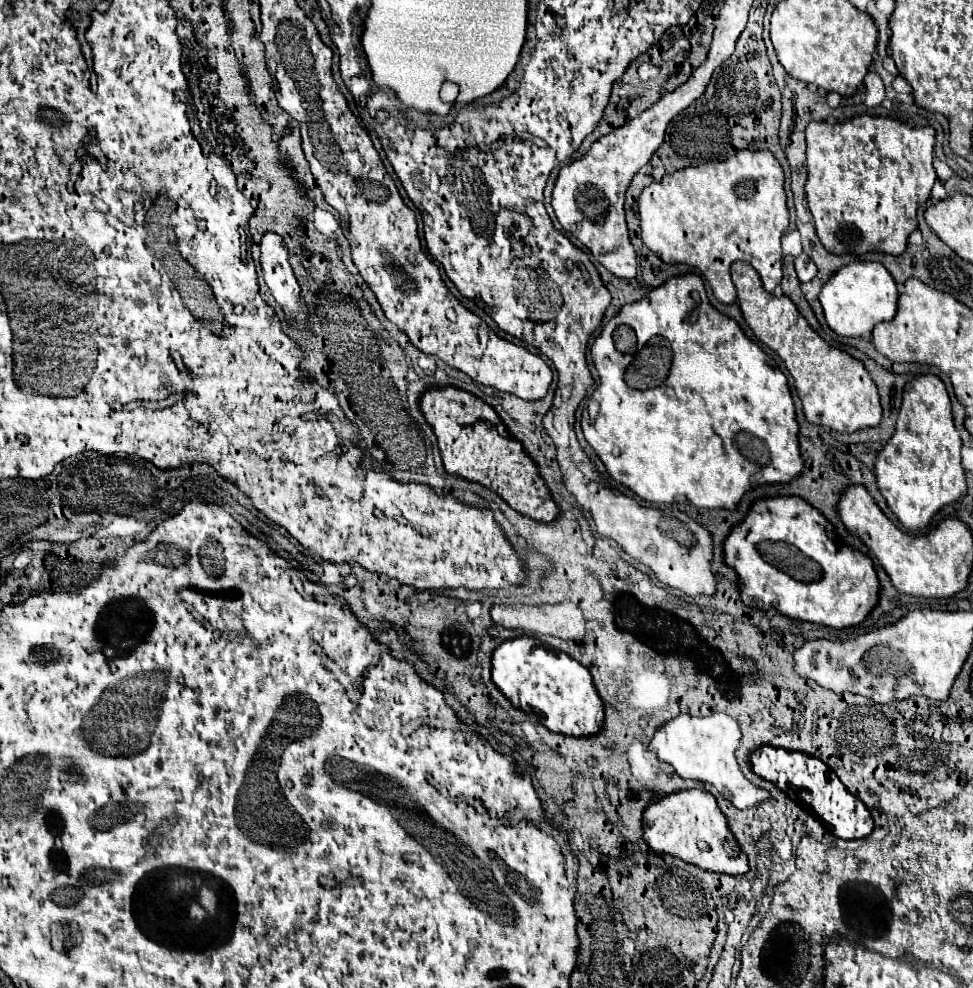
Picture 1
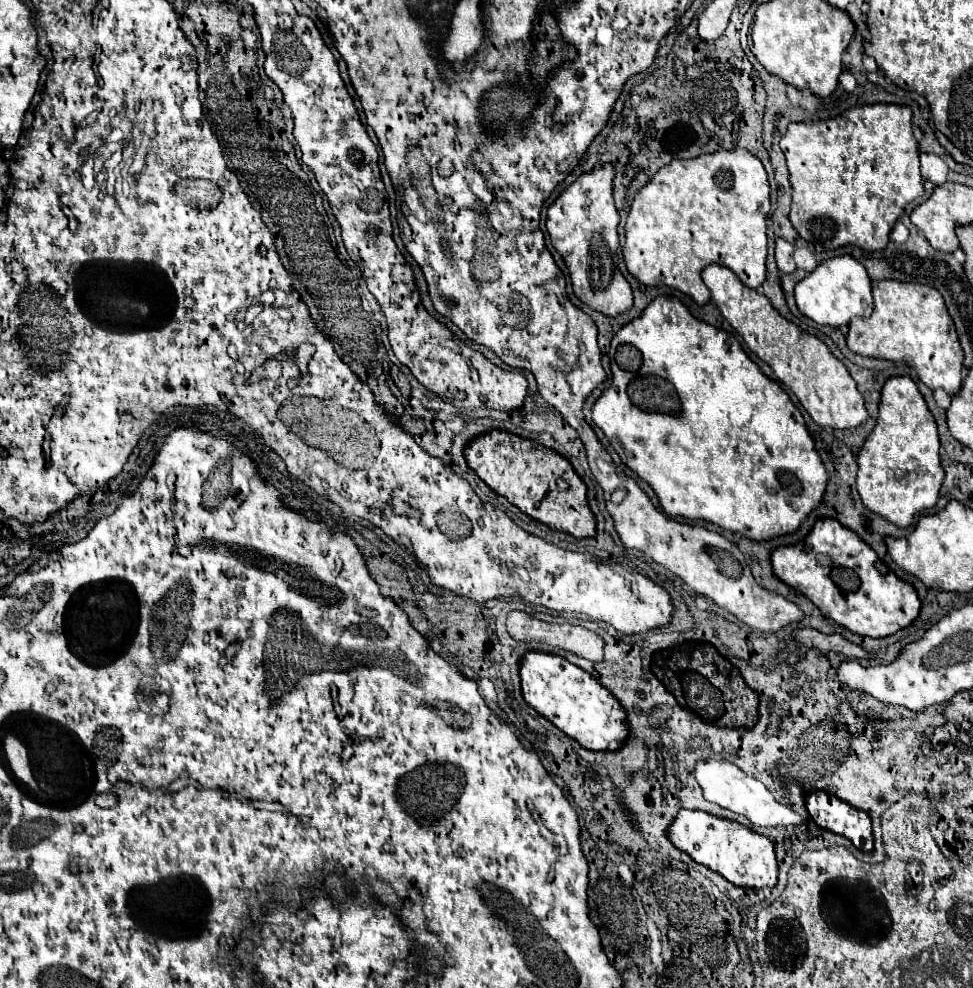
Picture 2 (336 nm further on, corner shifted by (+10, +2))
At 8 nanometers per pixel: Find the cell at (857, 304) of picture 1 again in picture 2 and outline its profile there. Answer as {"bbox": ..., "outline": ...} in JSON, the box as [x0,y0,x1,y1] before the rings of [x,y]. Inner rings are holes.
{"bbox":[794,255,872,327],"outline":[[[840,255],[822,261],[812,273],[808,273],[794,289],[796,305],[800,313],[818,325],[842,327],[848,325],[852,317],[866,317],[872,313],[872,285],[862,263],[850,255]]]}

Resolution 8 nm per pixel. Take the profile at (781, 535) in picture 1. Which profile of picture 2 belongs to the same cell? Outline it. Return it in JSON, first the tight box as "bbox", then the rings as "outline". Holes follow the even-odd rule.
{"bbox":[772,519,922,637],"outline":[[[834,519],[816,521],[806,543],[780,547],[772,553],[774,573],[786,585],[806,595],[824,617],[858,635],[888,637],[918,619],[922,601],[912,583],[880,573],[876,561],[874,549]]]}

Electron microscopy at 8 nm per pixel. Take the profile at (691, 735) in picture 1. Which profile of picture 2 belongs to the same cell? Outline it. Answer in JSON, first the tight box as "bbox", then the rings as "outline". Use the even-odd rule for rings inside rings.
{"bbox":[694,761,802,827],"outline":[[[700,761],[696,765],[694,775],[704,791],[704,797],[710,803],[748,817],[754,827],[780,827],[780,825],[800,825],[802,823],[802,817],[796,815],[790,807],[774,801],[772,793],[766,789],[766,785],[762,785],[758,779],[746,775],[742,769],[738,769],[736,765],[732,765],[728,761],[708,761],[708,763]]]}

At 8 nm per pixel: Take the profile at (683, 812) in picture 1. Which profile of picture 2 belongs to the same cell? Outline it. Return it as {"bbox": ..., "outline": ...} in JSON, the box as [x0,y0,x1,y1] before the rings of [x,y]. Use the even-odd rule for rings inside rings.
{"bbox":[668,809,778,889],"outline":[[[682,809],[668,831],[668,839],[678,849],[686,851],[696,863],[706,865],[708,869],[720,873],[724,879],[738,887],[764,889],[774,887],[778,881],[778,865],[772,841],[768,837],[754,833],[748,827],[742,827],[740,823],[720,819],[704,811]]]}

